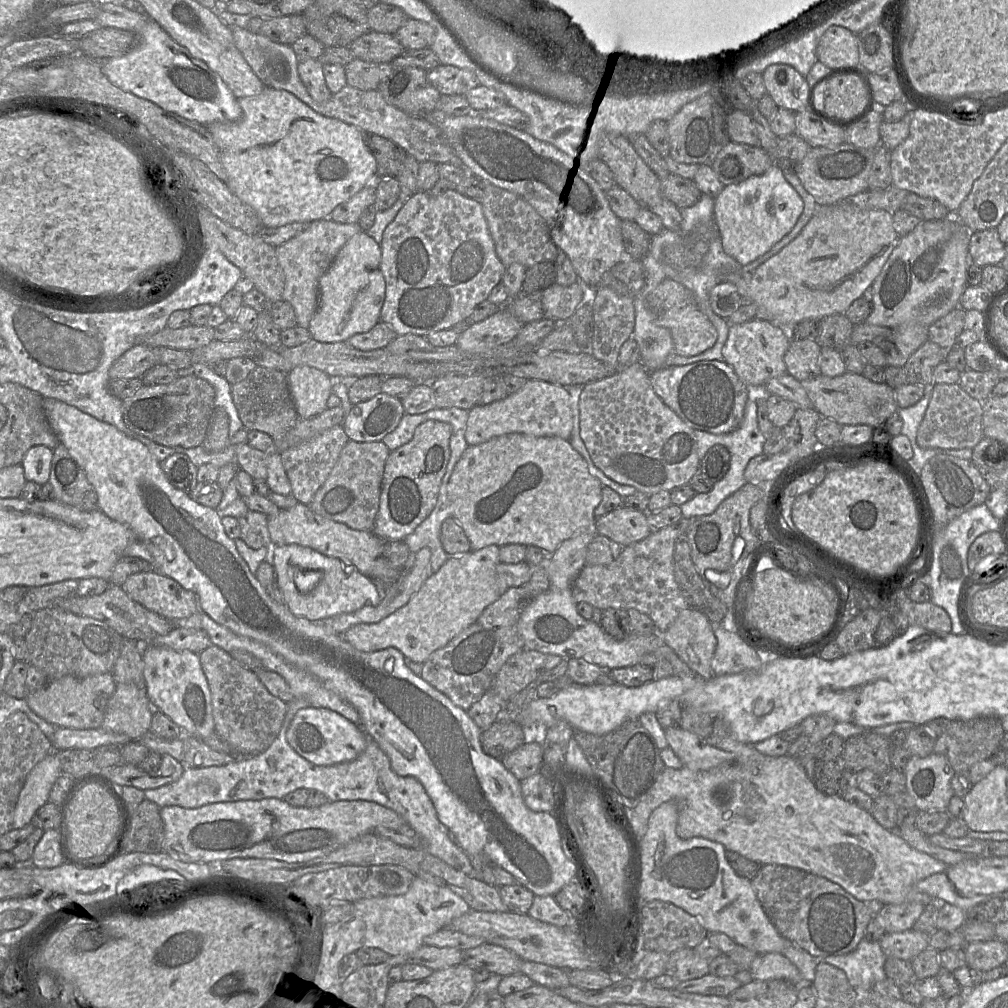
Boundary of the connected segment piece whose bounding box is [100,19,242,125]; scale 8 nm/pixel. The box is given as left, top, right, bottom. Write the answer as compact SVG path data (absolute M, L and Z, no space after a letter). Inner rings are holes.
M149 19L136 33L137 42L127 53L100 61L112 84L202 125L241 118L239 100L221 77L171 38L156 21Z

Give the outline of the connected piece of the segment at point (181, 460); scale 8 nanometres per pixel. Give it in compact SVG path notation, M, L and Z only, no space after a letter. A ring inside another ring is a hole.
M177 452L160 463L168 481L175 488L190 495L198 483L198 467L191 462L189 457L184 453Z

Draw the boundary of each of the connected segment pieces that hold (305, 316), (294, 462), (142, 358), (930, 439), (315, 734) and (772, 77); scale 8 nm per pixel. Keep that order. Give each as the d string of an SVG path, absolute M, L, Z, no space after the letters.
M330 218L315 220L301 233L276 247L276 256L283 270L285 283L283 299L294 308L297 325L309 328L318 307L318 284L344 244L355 234L363 231L356 223L339 223Z
M341 425L334 426L313 439L291 447L281 453L284 469L291 483L291 494L298 502L308 505L312 502L314 495L323 485L335 466L341 451L349 441Z
M145 343L136 344L122 354L110 367L110 380L141 378L155 366L152 347Z
M933 384L931 400L917 432L918 445L935 450L972 449L983 437L983 403L972 398L959 384Z
M304 707L294 715L287 733L290 746L303 758L319 766L349 762L357 758L367 746L367 735L339 713L321 707Z
M784 64L767 67L763 72L767 94L778 108L797 113L807 111L807 92L809 84L804 76Z

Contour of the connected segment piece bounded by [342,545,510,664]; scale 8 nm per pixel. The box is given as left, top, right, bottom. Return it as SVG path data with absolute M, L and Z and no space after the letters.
M489 545L462 555L450 556L403 607L377 623L357 624L342 634L354 648L374 652L393 647L407 660L425 663L436 650L445 647L473 624L482 612L510 588L497 576L500 547Z

